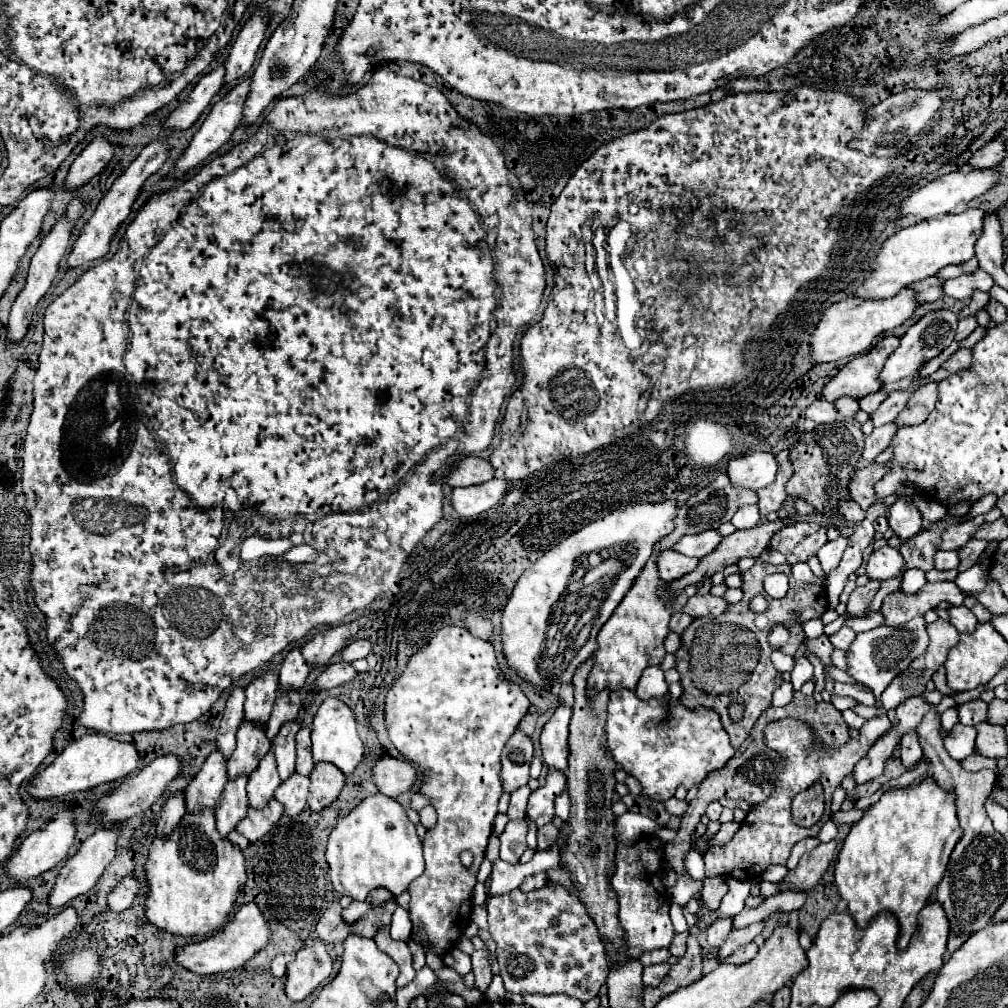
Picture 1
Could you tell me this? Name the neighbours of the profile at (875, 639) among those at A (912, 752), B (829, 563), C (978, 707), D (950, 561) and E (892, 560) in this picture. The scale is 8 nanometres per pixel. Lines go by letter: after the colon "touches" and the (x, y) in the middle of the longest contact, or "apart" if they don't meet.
A: apart
B: apart
C: apart
D: apart
E: apart

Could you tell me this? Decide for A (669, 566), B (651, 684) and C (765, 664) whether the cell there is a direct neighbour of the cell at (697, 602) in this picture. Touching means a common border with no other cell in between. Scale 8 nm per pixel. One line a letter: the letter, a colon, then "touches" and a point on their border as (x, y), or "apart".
A: apart
B: apart
C: touches (711, 615)

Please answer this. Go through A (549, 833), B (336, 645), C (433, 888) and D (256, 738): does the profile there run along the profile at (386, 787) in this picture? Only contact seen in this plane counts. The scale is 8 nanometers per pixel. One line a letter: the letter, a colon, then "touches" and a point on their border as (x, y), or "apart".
A: apart
B: apart
C: touches (415, 767)
D: apart

